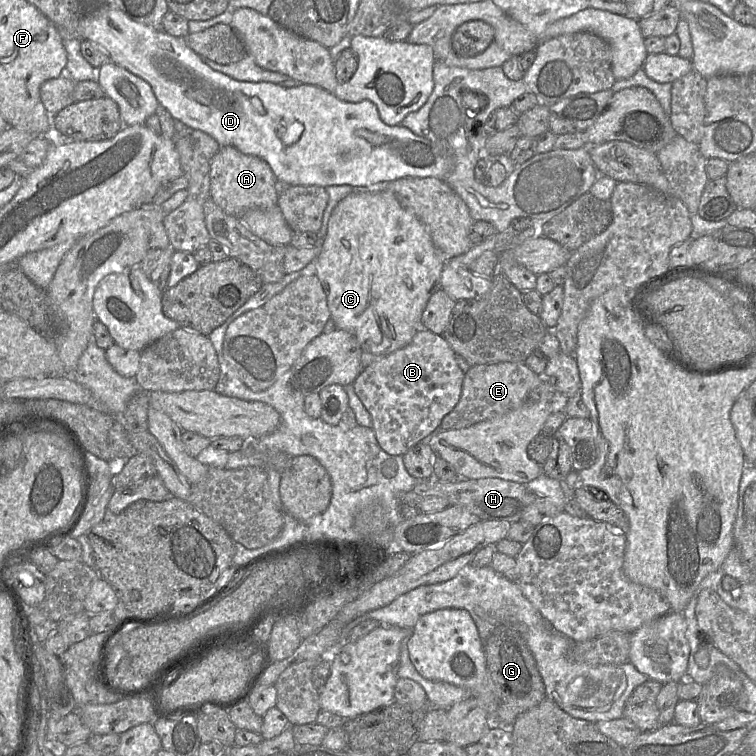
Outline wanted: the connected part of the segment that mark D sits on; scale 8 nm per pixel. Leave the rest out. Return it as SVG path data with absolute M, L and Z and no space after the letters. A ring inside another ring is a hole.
M100 3L94 10L87 13L78 26L79 39L95 43L109 56L110 61L124 67L133 74L145 80L152 88L159 104L166 108L171 116L184 125L205 132L213 137L220 147L233 146L240 152L256 156L269 164L276 179L285 185L322 186L348 184L354 187L369 187L383 181L394 181L405 177L435 177L445 180L453 168L453 156L446 148L437 145L429 139L419 136L407 127L400 125L387 125L380 118L377 106L370 100L353 103L337 98L331 92L312 84L302 83L299 86L283 87L271 82L246 82L235 80L228 75L210 68L191 48L187 46L182 37L168 34L163 29L157 30L150 26L140 24L129 18L126 14L106 3Z

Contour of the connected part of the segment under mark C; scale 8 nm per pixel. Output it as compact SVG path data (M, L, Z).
M356 189L337 204L328 221L327 234L323 238L316 257L316 275L325 291L330 316L336 327L351 333L358 341L362 349L362 364L364 368L373 361L411 343L416 332L422 328L421 317L429 298L441 289L441 273L444 264L444 257L434 245L423 222L415 214L404 208L392 192L387 190L369 191L368 189Z

